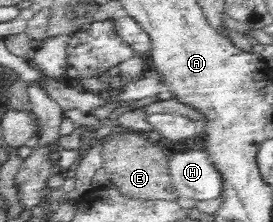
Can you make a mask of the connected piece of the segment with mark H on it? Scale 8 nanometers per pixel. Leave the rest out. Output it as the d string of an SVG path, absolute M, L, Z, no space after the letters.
M205 146L173 153L168 170L173 187L183 197L206 202L222 195L222 171L215 167Z

